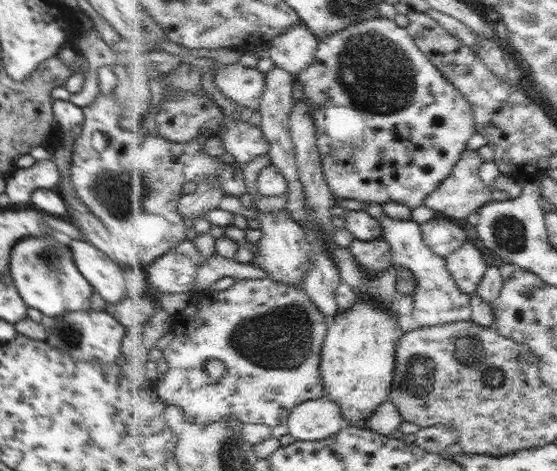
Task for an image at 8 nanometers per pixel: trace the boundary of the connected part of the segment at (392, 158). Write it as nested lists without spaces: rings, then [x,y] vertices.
[[[372,18],[354,24],[339,34],[330,34],[330,36],[322,38],[318,53],[314,57],[314,63],[308,69],[302,70],[298,82],[305,93],[304,99],[308,100],[310,110],[316,118],[320,152],[322,152],[323,166],[328,182],[334,194],[344,200],[359,200],[366,203],[380,202],[383,205],[390,202],[400,202],[410,206],[413,211],[424,206],[431,194],[434,194],[442,186],[442,182],[454,173],[456,166],[461,162],[462,156],[466,152],[466,148],[468,148],[468,144],[470,144],[470,140],[472,140],[472,136],[478,132],[477,112],[472,101],[421,49],[417,39],[410,35],[408,28],[402,28],[398,22],[390,20],[390,18]]]

